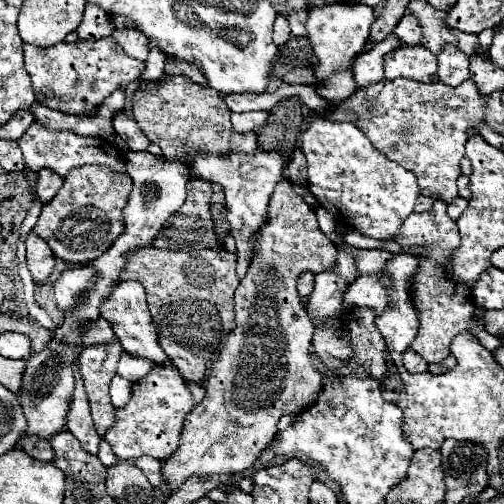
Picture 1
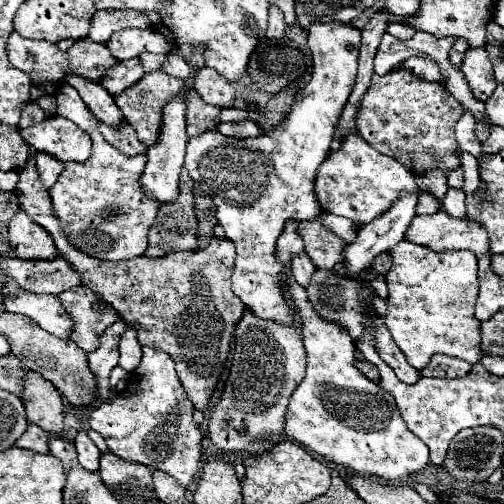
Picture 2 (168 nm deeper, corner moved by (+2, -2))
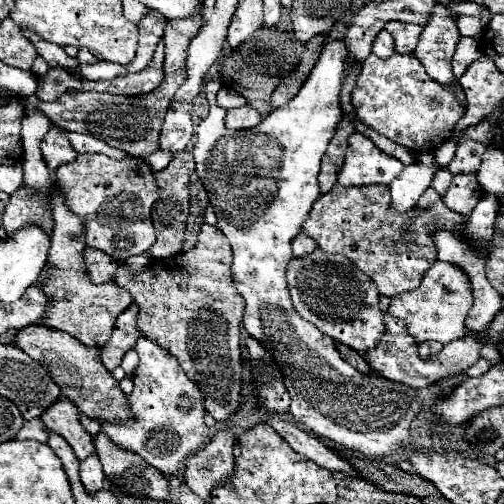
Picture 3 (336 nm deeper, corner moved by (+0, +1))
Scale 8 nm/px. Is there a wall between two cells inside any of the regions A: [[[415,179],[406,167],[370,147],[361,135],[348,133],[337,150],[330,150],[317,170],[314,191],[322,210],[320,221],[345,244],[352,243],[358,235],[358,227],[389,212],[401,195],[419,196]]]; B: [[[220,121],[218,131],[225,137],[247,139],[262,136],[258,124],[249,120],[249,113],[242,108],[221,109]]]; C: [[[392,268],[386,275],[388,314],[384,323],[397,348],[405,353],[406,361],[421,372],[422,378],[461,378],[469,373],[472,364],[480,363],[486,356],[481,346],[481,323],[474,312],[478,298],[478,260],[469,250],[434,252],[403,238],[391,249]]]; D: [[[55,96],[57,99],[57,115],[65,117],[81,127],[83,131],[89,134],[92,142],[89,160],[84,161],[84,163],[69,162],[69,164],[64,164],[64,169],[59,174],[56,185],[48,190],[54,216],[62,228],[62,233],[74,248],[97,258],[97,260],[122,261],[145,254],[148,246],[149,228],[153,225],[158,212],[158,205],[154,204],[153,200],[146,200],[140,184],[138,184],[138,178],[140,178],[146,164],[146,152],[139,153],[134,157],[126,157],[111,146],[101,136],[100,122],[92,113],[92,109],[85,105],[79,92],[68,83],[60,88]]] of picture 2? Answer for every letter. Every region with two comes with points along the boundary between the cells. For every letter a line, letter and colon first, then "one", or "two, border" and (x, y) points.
A: two, border (322, 212), (345, 216), (357, 227)
B: two, border (248, 120), (234, 121), (221, 122)
C: two, border (471, 364), (460, 358), (436, 353), (421, 371)
D: one

